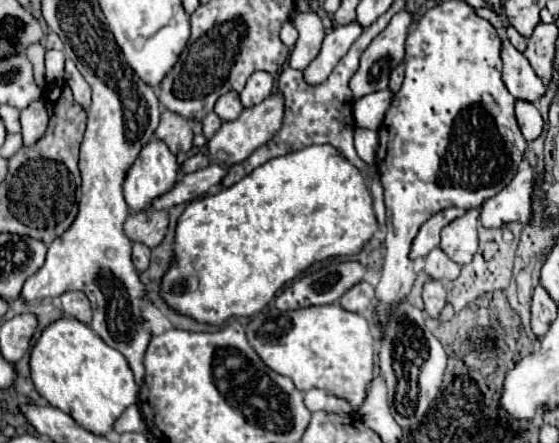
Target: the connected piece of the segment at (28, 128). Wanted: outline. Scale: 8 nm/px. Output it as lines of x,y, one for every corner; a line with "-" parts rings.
41,98
33,100
25,110
21,110
21,134
23,134
23,144
31,146
35,144
47,130
47,110
45,110
45,102
41,102

